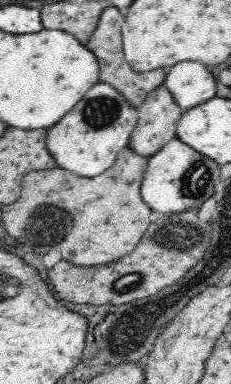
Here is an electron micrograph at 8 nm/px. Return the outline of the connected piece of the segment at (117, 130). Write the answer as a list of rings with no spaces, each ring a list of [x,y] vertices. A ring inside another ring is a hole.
[[[98,82],[57,125],[47,131],[47,149],[61,169],[79,177],[97,177],[107,171],[115,163],[119,151],[127,147],[137,121],[137,109],[114,87]]]

